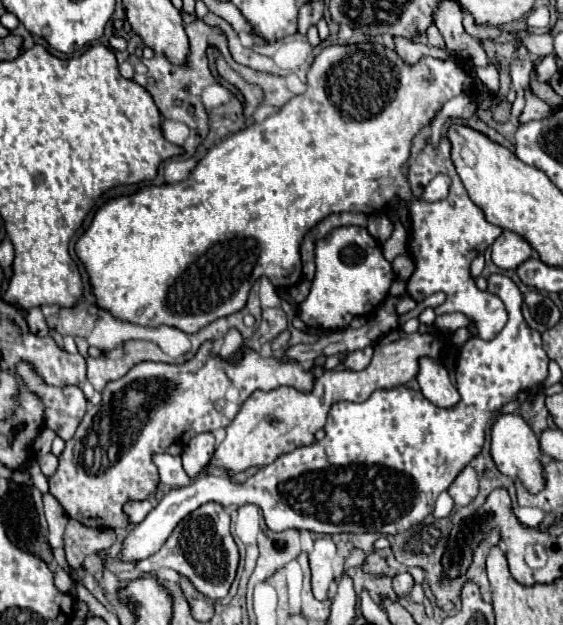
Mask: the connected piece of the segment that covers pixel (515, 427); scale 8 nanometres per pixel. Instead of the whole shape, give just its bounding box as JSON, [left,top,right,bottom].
[490,413,546,493]

